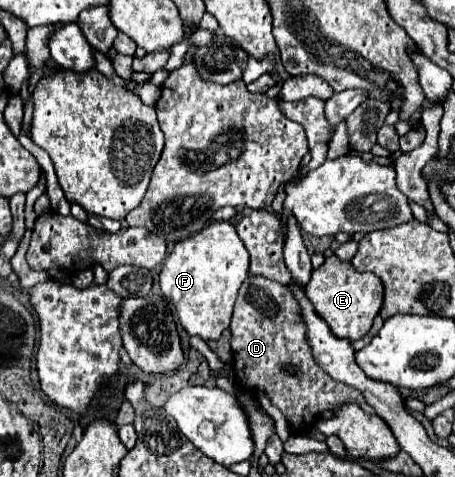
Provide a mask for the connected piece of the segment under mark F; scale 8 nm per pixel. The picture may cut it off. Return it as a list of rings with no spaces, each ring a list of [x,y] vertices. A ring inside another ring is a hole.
[[[214,221],[208,227],[204,227],[202,231],[194,233],[192,237],[178,241],[174,245],[174,249],[170,251],[170,255],[166,257],[166,261],[162,265],[162,271],[158,273],[158,281],[160,281],[162,293],[174,303],[180,323],[188,331],[188,335],[198,335],[204,341],[220,339],[222,331],[228,329],[228,325],[230,325],[232,307],[234,307],[238,289],[240,289],[242,281],[246,279],[248,265],[250,265],[250,255],[248,255],[244,243],[240,241],[234,225],[230,225],[228,221]]]

